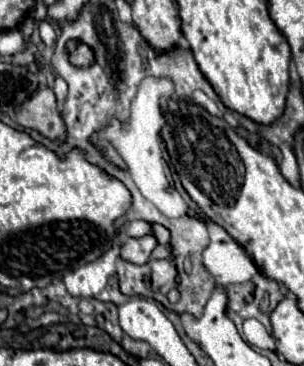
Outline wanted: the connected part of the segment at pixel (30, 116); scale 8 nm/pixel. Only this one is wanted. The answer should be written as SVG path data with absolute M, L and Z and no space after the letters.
M41 88L41 92L37 92L37 96L17 112L17 122L55 142L63 142L67 138L65 122L57 110L57 100L51 88Z

